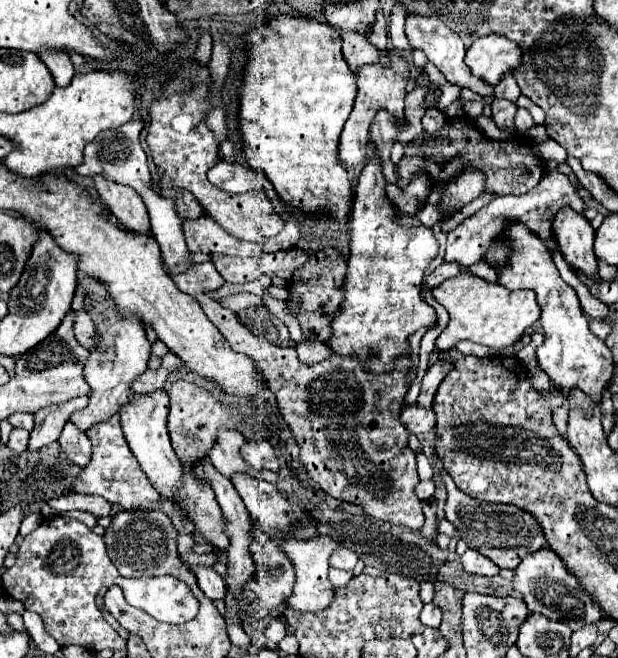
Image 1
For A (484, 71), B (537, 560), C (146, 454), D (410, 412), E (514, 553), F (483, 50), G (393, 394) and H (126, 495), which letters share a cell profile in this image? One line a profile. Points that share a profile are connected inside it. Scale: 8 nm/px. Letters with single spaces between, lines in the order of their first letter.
A F
B
C
D
E
G
H

